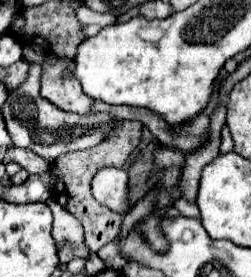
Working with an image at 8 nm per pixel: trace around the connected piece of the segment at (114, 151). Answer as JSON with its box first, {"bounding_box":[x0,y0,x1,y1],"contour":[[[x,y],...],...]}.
{"bounding_box":[53,120,143,252],"contour":[[[123,120],[121,126],[115,128],[115,132],[105,140],[105,144],[97,144],[95,148],[89,148],[83,152],[71,152],[67,156],[59,156],[59,160],[55,160],[55,164],[53,164],[53,170],[57,172],[57,184],[53,188],[53,196],[67,212],[75,214],[75,218],[83,224],[85,242],[93,252],[97,252],[101,246],[105,246],[107,242],[113,242],[117,238],[117,234],[121,232],[123,216],[111,212],[109,208],[101,206],[93,198],[91,180],[101,168],[109,168],[109,166],[121,168],[125,164],[125,160],[131,156],[131,152],[137,148],[137,144],[141,142],[141,132],[143,132],[141,122]]]}

